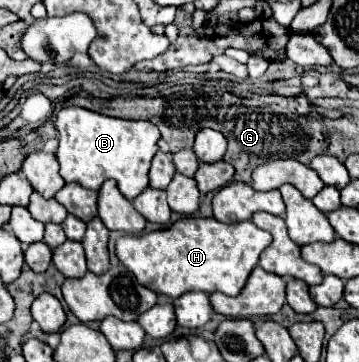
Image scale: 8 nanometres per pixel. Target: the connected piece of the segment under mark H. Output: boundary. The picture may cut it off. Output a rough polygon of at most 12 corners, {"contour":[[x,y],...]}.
{"contour":[[182,218],[116,242],[156,294],[236,296],[272,236]]}

